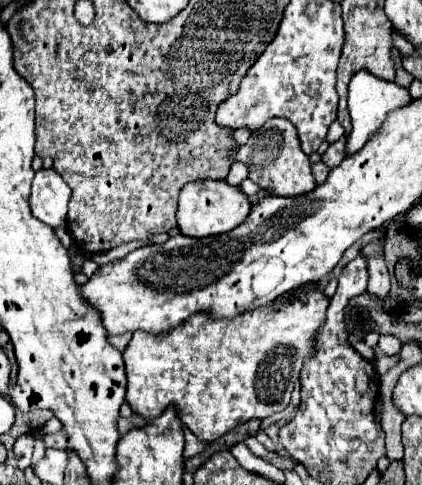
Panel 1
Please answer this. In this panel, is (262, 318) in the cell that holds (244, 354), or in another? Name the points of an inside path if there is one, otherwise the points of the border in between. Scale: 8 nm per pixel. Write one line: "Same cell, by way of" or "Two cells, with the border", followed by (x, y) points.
Same cell, by way of (250, 335)

